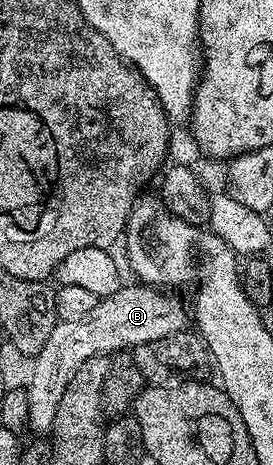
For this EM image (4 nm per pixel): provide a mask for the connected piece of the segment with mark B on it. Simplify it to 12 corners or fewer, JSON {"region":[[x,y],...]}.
{"region":[[123,285],[33,356],[29,430],[46,433],[83,359],[185,331],[173,294]]}

